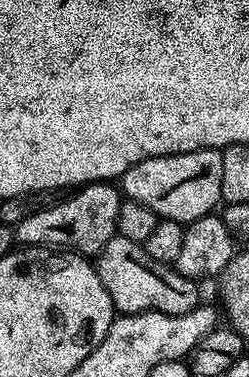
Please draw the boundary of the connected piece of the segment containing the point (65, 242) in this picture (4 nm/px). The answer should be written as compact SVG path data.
M103 180L100 182L92 182L81 188L75 189L73 191L74 198L66 198L63 202L58 202L55 204L48 204L43 210L37 210L34 214L26 215L26 218L19 226L16 228L16 238L22 246L44 246L47 248L69 248L71 251L77 252L83 256L94 256L97 255L99 250L104 248L104 244L108 244L110 238L115 237L116 231L118 229L118 213L120 212L120 204L124 201L123 195L120 193L119 187L117 185L111 184L109 181Z

